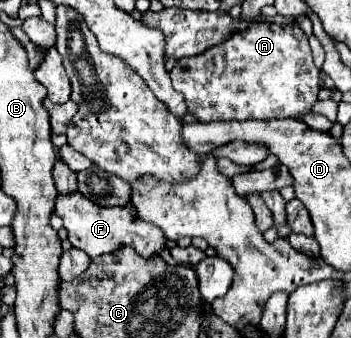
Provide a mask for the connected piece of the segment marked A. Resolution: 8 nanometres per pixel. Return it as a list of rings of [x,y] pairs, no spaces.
[[[253,23],[247,31],[243,33],[235,33],[231,35],[227,41],[195,55],[195,57],[183,57],[175,63],[175,67],[171,69],[171,81],[173,87],[177,91],[183,91],[185,99],[187,99],[187,107],[189,113],[195,115],[199,121],[245,121],[245,119],[273,119],[273,117],[303,117],[305,113],[311,111],[313,103],[317,101],[317,93],[319,93],[319,69],[313,65],[313,57],[311,57],[311,49],[309,49],[309,41],[305,37],[305,33],[299,29],[299,25],[291,25],[291,27],[279,27],[279,25],[269,25],[269,23]]]

